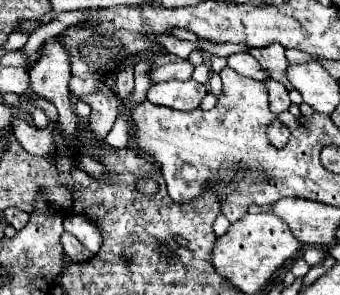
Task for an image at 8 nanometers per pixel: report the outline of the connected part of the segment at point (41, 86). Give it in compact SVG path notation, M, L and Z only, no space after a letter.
M58 36L44 42L38 64L30 70L30 86L40 96L58 108L58 126L72 138L78 134L78 116L70 108L70 54Z

